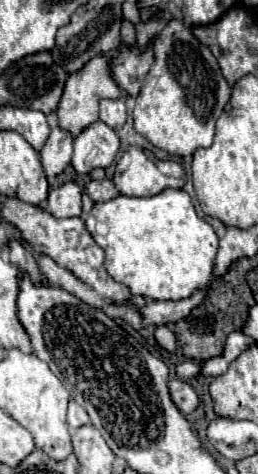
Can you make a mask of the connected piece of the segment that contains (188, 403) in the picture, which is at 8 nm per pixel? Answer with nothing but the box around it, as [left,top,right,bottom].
[168,379,200,415]

